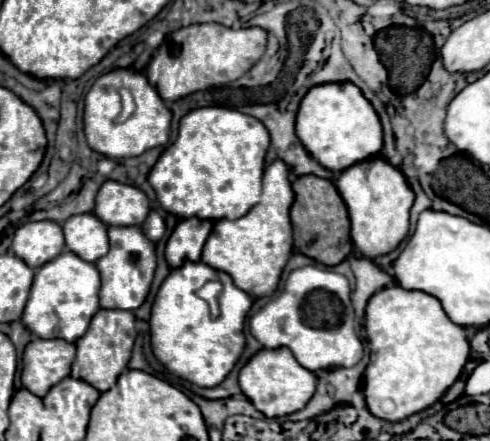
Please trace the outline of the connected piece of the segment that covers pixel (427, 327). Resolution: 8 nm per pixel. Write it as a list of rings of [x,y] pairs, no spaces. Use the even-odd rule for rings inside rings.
[[[400,286],[382,288],[368,300],[364,326],[368,334],[368,344],[370,344],[370,362],[364,372],[366,384],[362,384],[362,392],[366,398],[368,410],[376,418],[382,418],[388,422],[402,422],[408,416],[436,404],[446,394],[446,390],[458,380],[470,354],[466,330],[454,324],[442,310],[440,300],[426,292],[418,292],[418,290],[408,292]]]

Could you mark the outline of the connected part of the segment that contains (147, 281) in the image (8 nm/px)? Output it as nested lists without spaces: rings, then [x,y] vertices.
[[[126,226],[126,228],[108,228],[110,236],[110,252],[96,262],[96,268],[102,278],[100,288],[100,308],[122,308],[122,310],[136,310],[152,284],[154,270],[156,270],[156,254],[154,244],[142,236],[142,230],[138,226]]]

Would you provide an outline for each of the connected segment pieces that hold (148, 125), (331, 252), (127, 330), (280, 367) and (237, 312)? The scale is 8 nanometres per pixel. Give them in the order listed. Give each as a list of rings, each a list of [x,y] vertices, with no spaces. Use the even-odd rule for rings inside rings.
[[[124,68],[112,70],[108,74],[100,76],[92,84],[90,92],[86,94],[83,121],[88,146],[94,152],[104,154],[114,160],[134,158],[134,156],[144,154],[146,150],[164,146],[170,136],[170,120],[172,120],[170,110],[164,106],[158,92],[154,92],[154,88],[150,88],[150,82],[146,80],[146,76],[142,76],[138,72],[130,72]],[[118,88],[128,88],[136,102],[136,110],[132,112],[132,116],[126,122],[114,122],[114,118],[120,112]]]
[[[298,176],[292,182],[294,188],[294,204],[290,208],[290,220],[294,228],[294,246],[298,252],[314,258],[316,262],[324,266],[336,266],[352,252],[352,240],[350,240],[350,220],[346,206],[342,204],[342,198],[336,190],[336,186],[330,180],[318,178],[318,176]]]
[[[98,310],[90,320],[86,334],[76,340],[76,360],[72,364],[72,378],[88,382],[98,392],[110,390],[116,384],[122,370],[128,366],[134,340],[136,340],[136,318],[132,312]]]
[[[288,348],[278,350],[260,350],[242,370],[240,370],[240,388],[248,400],[268,418],[282,418],[292,412],[302,410],[316,390],[316,376],[302,368]]]
[[[204,262],[184,264],[182,268],[174,268],[168,274],[168,278],[162,282],[162,286],[160,286],[158,294],[156,294],[154,306],[152,306],[152,316],[150,316],[150,344],[152,344],[152,352],[158,358],[158,362],[164,364],[164,368],[168,372],[172,372],[174,376],[178,376],[182,380],[188,380],[188,382],[192,382],[196,386],[202,386],[202,388],[214,388],[230,374],[230,370],[234,368],[234,364],[238,362],[238,358],[244,352],[246,338],[242,336],[242,328],[244,328],[244,320],[246,320],[246,314],[248,314],[250,306],[252,306],[252,298],[246,292],[242,292],[232,282],[232,278],[226,276],[226,272],[218,272],[218,270],[210,268]],[[208,280],[220,280],[222,286],[224,286],[220,296],[218,296],[220,316],[216,320],[210,318],[208,304],[202,298],[196,296],[196,290],[202,288]]]

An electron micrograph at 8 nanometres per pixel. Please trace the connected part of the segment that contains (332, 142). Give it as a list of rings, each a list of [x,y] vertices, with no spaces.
[[[322,84],[314,86],[300,102],[296,118],[296,136],[326,170],[338,174],[358,160],[374,158],[382,150],[382,124],[372,104],[354,84]]]

